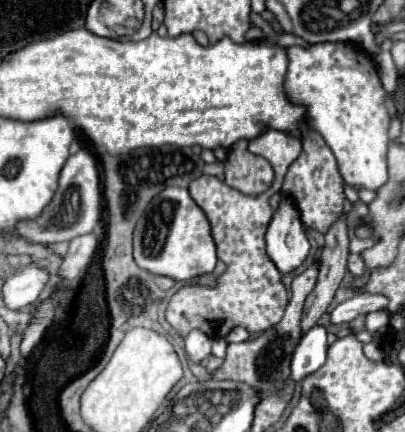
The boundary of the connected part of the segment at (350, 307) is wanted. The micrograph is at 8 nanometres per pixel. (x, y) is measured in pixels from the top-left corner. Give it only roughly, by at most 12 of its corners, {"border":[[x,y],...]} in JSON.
{"border":[[355,295],[329,313],[331,325],[345,325],[357,315],[383,311],[383,295]]}

